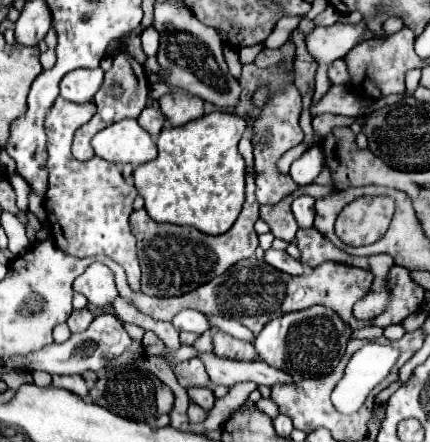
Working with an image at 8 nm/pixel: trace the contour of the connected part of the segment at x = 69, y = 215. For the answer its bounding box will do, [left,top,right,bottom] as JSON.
[44,97,140,289]

